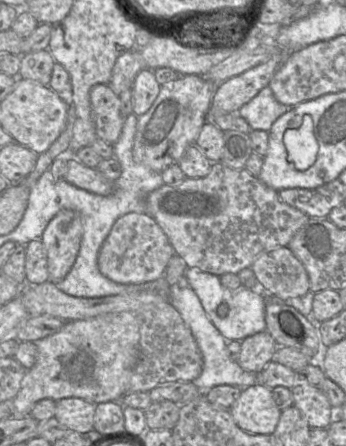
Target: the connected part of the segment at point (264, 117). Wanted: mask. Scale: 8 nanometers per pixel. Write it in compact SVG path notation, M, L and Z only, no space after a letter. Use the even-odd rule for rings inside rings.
M266 86L248 103L244 104L237 114L248 122L252 130L268 132L276 119L288 109L289 107L276 100L271 88Z

